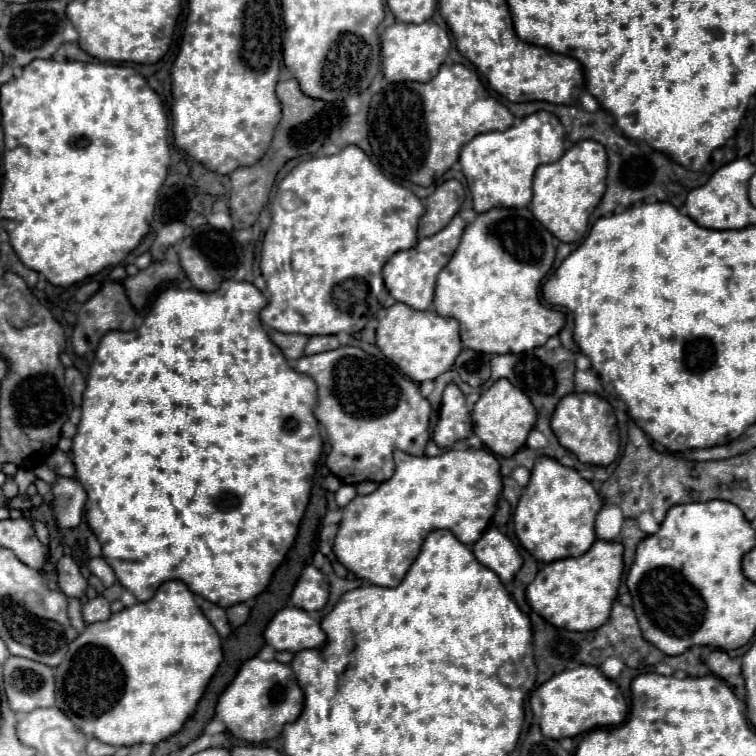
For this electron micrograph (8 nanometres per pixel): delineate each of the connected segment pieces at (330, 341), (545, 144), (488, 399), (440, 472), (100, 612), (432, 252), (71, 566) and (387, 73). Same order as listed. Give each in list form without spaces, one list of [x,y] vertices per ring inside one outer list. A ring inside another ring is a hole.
[[[312,336],[308,340],[308,346],[304,348],[304,354],[318,354],[318,352],[326,352],[326,350],[334,350],[338,348],[338,338],[336,336]]]
[[[536,112],[504,132],[486,132],[472,138],[460,152],[462,172],[474,200],[476,212],[492,206],[522,208],[532,200],[532,178],[540,164],[556,162],[564,154],[564,128],[554,114]]]
[[[502,378],[494,382],[486,392],[482,392],[480,400],[472,410],[472,422],[474,434],[482,440],[488,450],[492,450],[496,456],[510,458],[526,444],[530,430],[536,424],[536,408],[520,388]]]
[[[484,448],[448,450],[434,458],[430,456],[418,458],[402,450],[396,450],[394,462],[396,462],[396,470],[390,480],[382,482],[372,494],[356,496],[348,506],[342,508],[342,520],[338,524],[338,534],[334,538],[334,554],[346,570],[354,572],[358,578],[374,586],[386,586],[386,588],[398,586],[402,582],[410,564],[418,556],[424,538],[432,530],[446,528],[464,544],[476,542],[490,526],[502,490],[500,464],[496,456]]]
[[[96,596],[92,600],[86,600],[82,606],[82,620],[86,624],[108,620],[110,618],[110,602],[104,596]]]
[[[456,214],[444,230],[440,230],[438,234],[434,234],[430,238],[422,238],[410,250],[396,252],[386,262],[386,266],[382,270],[382,278],[384,278],[384,284],[386,284],[386,288],[388,288],[388,292],[392,294],[394,300],[412,306],[414,310],[428,310],[432,306],[436,276],[450,262],[450,258],[452,258],[452,254],[454,254],[454,250],[460,242],[460,236],[464,232],[464,226],[466,226],[466,222]]]
[[[64,556],[64,560],[58,560],[56,562],[56,574],[58,574],[58,586],[66,596],[76,596],[76,598],[84,596],[88,582],[80,574],[80,568],[78,568],[74,558]]]
[[[396,22],[382,32],[382,72],[388,82],[428,82],[444,64],[450,50],[448,34],[434,22],[402,24]]]

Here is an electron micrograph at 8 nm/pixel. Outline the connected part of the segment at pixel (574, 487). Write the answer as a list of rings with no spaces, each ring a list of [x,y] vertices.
[[[540,456],[514,510],[514,530],[520,544],[538,562],[548,564],[560,558],[578,558],[596,540],[594,520],[600,508],[602,500],[592,482],[580,478],[576,470],[562,466],[554,458]]]

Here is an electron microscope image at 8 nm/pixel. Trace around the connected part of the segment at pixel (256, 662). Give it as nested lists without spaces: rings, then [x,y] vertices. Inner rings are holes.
[[[250,658],[242,664],[236,678],[228,684],[228,688],[220,694],[216,702],[216,720],[226,724],[226,730],[232,732],[238,740],[260,744],[274,740],[284,724],[294,722],[304,706],[302,690],[294,678],[294,672],[276,660],[266,662],[260,658]],[[296,702],[296,708],[294,708]],[[296,710],[296,716],[294,716]]]

